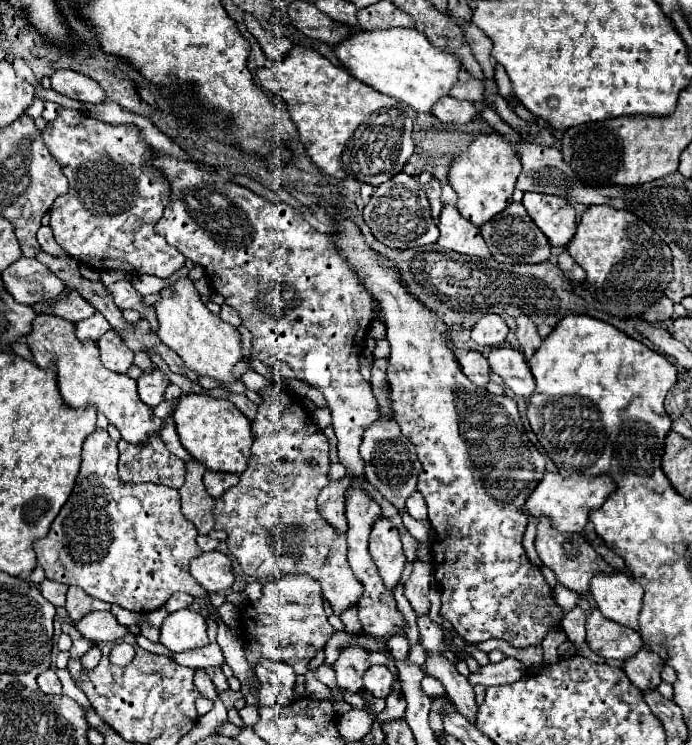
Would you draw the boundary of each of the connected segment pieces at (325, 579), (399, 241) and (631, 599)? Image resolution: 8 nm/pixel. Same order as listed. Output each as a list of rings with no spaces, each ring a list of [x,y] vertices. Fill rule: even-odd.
[[[269,383],[265,389],[259,391],[259,395],[261,395],[263,403],[259,405],[257,415],[255,415],[255,421],[253,421],[255,439],[253,439],[253,445],[251,445],[249,467],[241,473],[239,483],[237,483],[235,487],[231,487],[223,497],[215,499],[215,509],[213,509],[213,513],[215,513],[215,529],[227,531],[227,535],[229,535],[229,537],[227,537],[227,547],[229,547],[229,551],[237,557],[237,561],[239,561],[239,565],[241,565],[241,569],[243,569],[245,575],[253,575],[253,577],[281,577],[281,575],[287,575],[287,573],[309,573],[311,577],[315,577],[315,579],[321,583],[323,595],[327,597],[333,613],[335,613],[335,615],[341,615],[345,609],[349,609],[351,605],[355,605],[355,603],[359,601],[359,597],[361,597],[361,593],[363,593],[363,585],[359,583],[359,579],[355,577],[355,573],[351,571],[351,567],[349,567],[349,563],[347,563],[347,539],[345,539],[345,535],[341,535],[339,531],[335,531],[335,529],[319,515],[317,503],[315,503],[319,491],[327,485],[327,477],[329,477],[329,443],[327,443],[327,437],[323,435],[321,429],[317,429],[317,425],[315,425],[311,419],[307,419],[309,413],[307,413],[305,407],[299,403],[299,397],[297,397],[297,395],[283,391],[281,387],[277,387],[277,383]],[[305,459],[313,459],[315,463],[319,463],[319,467],[313,469],[309,463],[305,463]]]
[[[405,173],[395,175],[395,179],[389,179],[387,183],[375,189],[371,201],[363,209],[363,219],[375,239],[393,249],[413,249],[421,245],[431,245],[439,237],[439,229],[431,219],[429,201],[423,187],[415,177]]]
[[[625,573],[595,575],[591,581],[591,595],[607,619],[639,631],[643,587],[633,577]]]

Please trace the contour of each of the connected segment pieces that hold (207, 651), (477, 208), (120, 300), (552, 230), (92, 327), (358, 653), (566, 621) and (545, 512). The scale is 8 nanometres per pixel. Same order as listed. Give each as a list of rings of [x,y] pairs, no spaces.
[[[209,643],[207,647],[199,647],[195,651],[181,651],[181,653],[171,653],[171,659],[179,665],[199,669],[199,667],[211,667],[211,665],[223,665],[223,653],[217,643]]]
[[[497,133],[477,135],[467,149],[453,157],[449,167],[449,185],[457,193],[457,209],[473,225],[481,227],[511,203],[511,195],[521,173],[521,161],[515,147]]]
[[[115,281],[111,285],[107,285],[107,293],[111,295],[113,303],[123,311],[123,309],[135,309],[135,311],[141,311],[145,315],[145,319],[149,321],[151,329],[157,331],[157,323],[155,323],[155,309],[153,307],[145,307],[141,301],[143,297],[131,287],[129,281]]]
[[[525,193],[523,205],[553,247],[569,245],[577,231],[577,219],[575,209],[571,203],[567,203],[567,199],[559,199],[555,195],[549,197],[539,193]]]
[[[97,311],[95,315],[83,319],[83,321],[77,321],[75,327],[77,327],[77,337],[79,337],[81,341],[85,341],[85,339],[97,341],[103,333],[107,333],[107,331],[111,329],[109,321],[107,321],[99,311]]]
[[[343,643],[339,647],[339,659],[333,669],[337,673],[337,687],[349,693],[363,689],[363,673],[371,667],[369,653],[359,643]]]
[[[575,607],[561,621],[563,631],[567,633],[569,641],[575,645],[581,645],[585,641],[585,619],[587,619],[587,615],[579,607]]]
[[[545,473],[541,483],[535,487],[535,491],[525,501],[523,513],[537,517],[537,519],[547,517],[559,533],[583,533],[589,521],[589,511],[599,509],[613,491],[615,491],[615,483],[607,475],[603,477],[571,475],[565,479],[559,473]]]

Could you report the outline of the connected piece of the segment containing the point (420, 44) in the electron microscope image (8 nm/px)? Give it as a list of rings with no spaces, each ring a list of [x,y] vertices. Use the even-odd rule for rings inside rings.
[[[355,27],[355,33],[335,45],[333,53],[349,71],[349,75],[381,91],[383,95],[411,105],[421,113],[427,113],[435,101],[447,95],[461,69],[461,63],[453,55],[439,51],[421,31],[403,27],[375,31],[363,31],[361,27]]]

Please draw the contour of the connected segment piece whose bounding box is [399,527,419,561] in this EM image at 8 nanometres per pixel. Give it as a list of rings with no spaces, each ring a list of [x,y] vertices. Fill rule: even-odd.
[[[401,527],[401,529],[403,529],[403,531],[399,531],[399,537],[401,537],[401,543],[403,543],[405,557],[407,557],[409,561],[419,561],[419,559],[417,559],[417,545],[419,545],[417,539],[413,539],[405,527]]]

